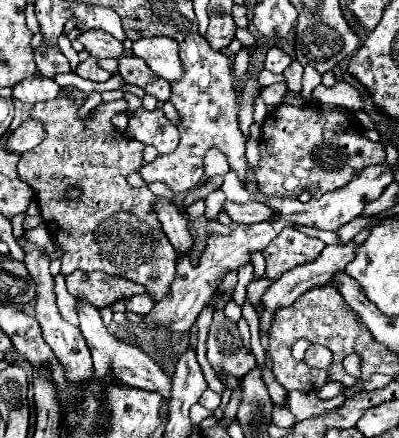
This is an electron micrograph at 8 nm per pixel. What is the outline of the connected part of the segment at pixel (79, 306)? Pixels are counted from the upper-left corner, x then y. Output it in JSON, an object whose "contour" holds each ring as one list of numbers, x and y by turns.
{"contour":[[76,299,76,311,78,311,78,329,86,339,86,345,92,353,94,359,94,369,96,369,96,379,104,381,108,377,116,379,118,383,130,385,130,387,138,387,138,389,146,389,146,391,158,391,164,397,164,403,160,407,160,419,168,419,168,399,170,399,170,391,172,391,172,379,136,345,128,345,128,343,120,343,120,339,112,337,108,333,108,329,102,323,100,311,88,303,86,299]]}

